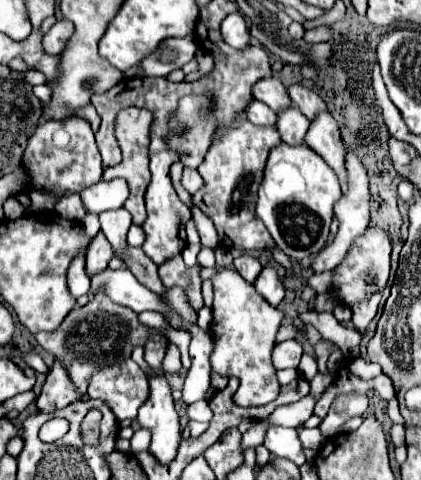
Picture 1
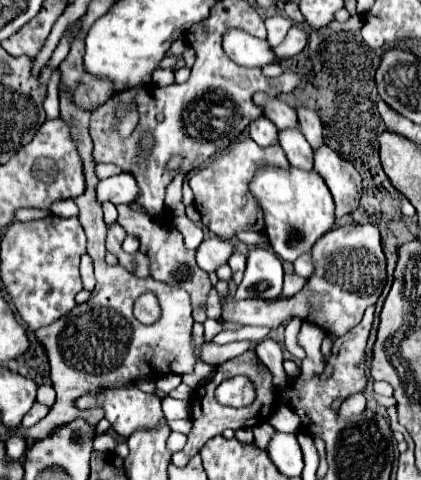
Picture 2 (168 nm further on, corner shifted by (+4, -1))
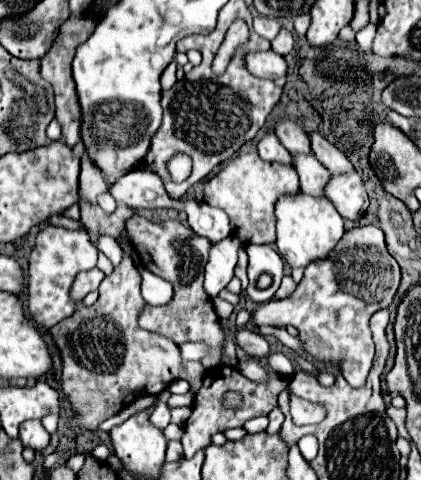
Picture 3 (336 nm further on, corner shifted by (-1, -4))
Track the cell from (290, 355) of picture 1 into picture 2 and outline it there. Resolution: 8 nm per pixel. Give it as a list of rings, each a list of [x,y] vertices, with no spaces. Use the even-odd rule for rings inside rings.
[[[265,339],[255,347],[259,359],[269,367],[269,371],[273,373],[273,381],[277,381],[277,389],[283,391],[287,387],[285,383],[285,369],[283,369],[283,345],[273,341],[273,339]]]

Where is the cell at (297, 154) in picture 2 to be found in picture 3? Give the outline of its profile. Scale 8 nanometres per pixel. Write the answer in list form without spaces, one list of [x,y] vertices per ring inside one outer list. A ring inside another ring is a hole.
[[[296,156],[294,158],[294,168],[300,176],[300,190],[304,194],[310,194],[314,198],[324,196],[324,188],[330,180],[330,172],[326,172],[326,168],[322,168],[322,164],[318,164],[316,156]]]

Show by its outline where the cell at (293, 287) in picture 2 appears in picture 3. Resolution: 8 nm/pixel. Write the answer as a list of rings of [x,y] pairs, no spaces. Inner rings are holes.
[[[284,276],[284,278],[282,278],[280,288],[278,288],[278,290],[276,290],[276,294],[274,294],[274,298],[286,298],[288,294],[292,294],[292,292],[294,292],[294,288],[296,288],[296,282],[292,280],[292,276]]]

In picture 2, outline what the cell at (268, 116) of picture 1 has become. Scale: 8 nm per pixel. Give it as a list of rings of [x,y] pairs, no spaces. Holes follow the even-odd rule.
[[[257,117],[249,125],[249,135],[261,147],[267,147],[267,145],[275,145],[277,143],[277,127],[267,117]]]

